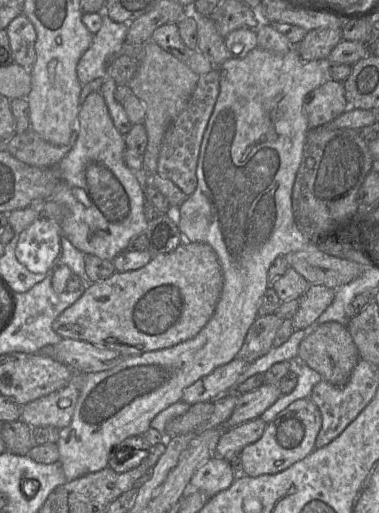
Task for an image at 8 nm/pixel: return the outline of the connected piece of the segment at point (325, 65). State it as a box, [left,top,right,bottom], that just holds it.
[57,47,331,481]

